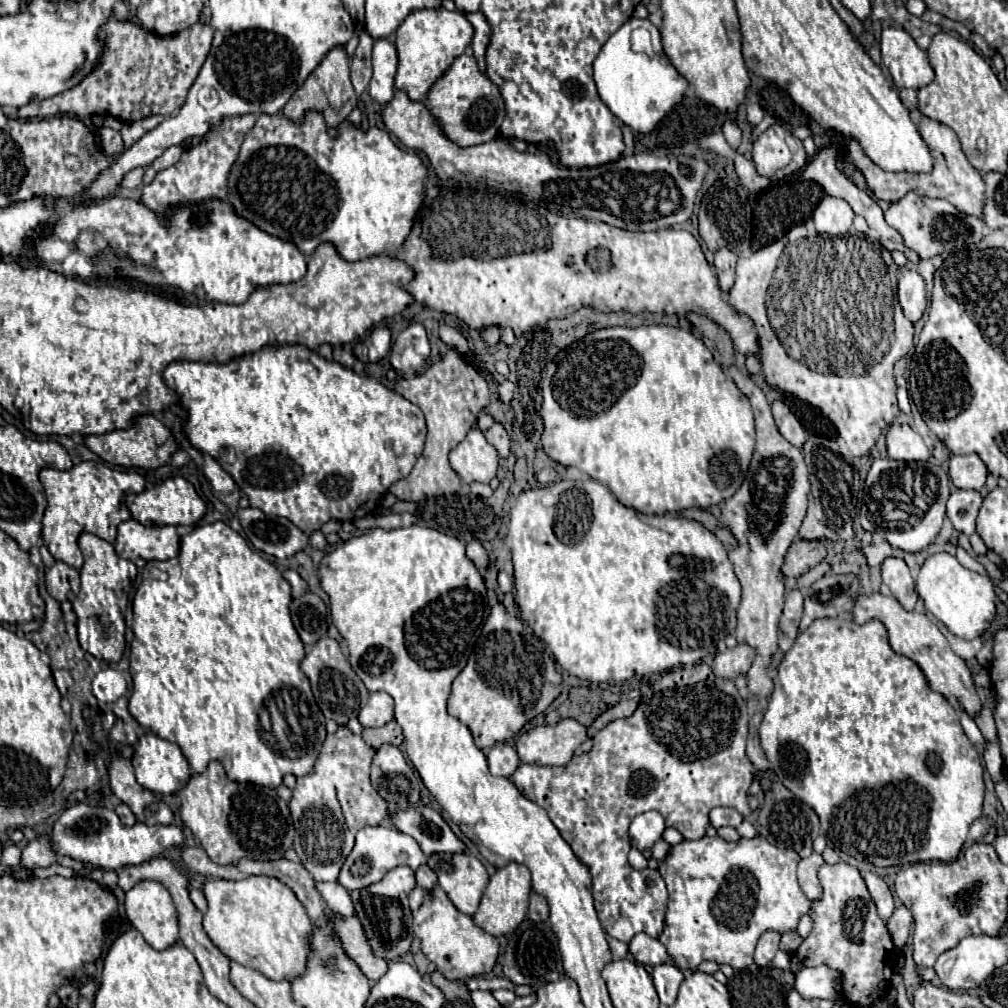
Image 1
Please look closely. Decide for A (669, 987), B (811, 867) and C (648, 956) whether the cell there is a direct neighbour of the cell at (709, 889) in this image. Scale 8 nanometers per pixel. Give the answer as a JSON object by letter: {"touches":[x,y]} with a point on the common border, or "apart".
{"A":{"touches":[677,966]},"B":{"touches":[799,883]},"C":{"touches":[664,947]}}

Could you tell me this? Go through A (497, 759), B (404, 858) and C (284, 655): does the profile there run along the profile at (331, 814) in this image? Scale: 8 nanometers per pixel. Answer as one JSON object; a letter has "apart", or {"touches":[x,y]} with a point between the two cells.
{"A":"apart","B":{"touches":[353,846]},"C":{"touches":[313,765]}}

